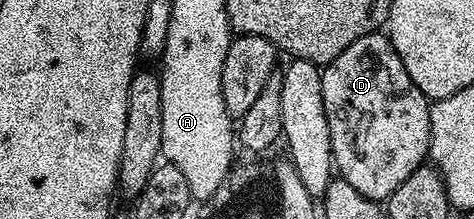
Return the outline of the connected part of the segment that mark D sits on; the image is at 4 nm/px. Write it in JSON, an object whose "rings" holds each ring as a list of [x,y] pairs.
{"rings":[[[375,32],[368,36],[360,36],[336,60],[332,60],[322,70],[322,99],[324,112],[328,116],[328,132],[334,166],[337,173],[356,192],[365,198],[385,200],[416,172],[418,166],[427,161],[430,153],[430,107],[431,103],[412,84],[412,76],[404,68],[394,45],[385,33]]]}

